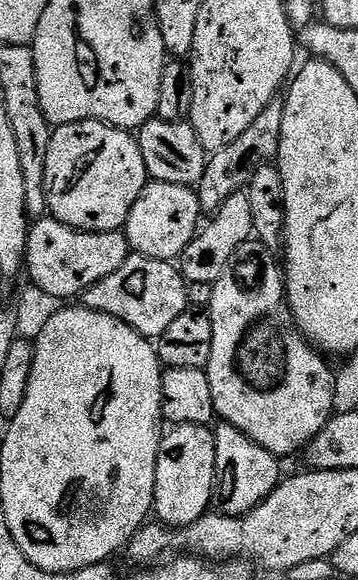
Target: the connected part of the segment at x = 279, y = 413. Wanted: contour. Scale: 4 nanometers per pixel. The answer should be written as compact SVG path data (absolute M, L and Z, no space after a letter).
M270 266L255 286L241 286L227 272L213 283L208 313L212 320L212 356L205 371L212 388L214 413L225 425L240 428L260 448L279 456L294 454L313 441L335 413L333 404L335 371L325 357L307 342L294 325L286 303L286 283L281 269Z

